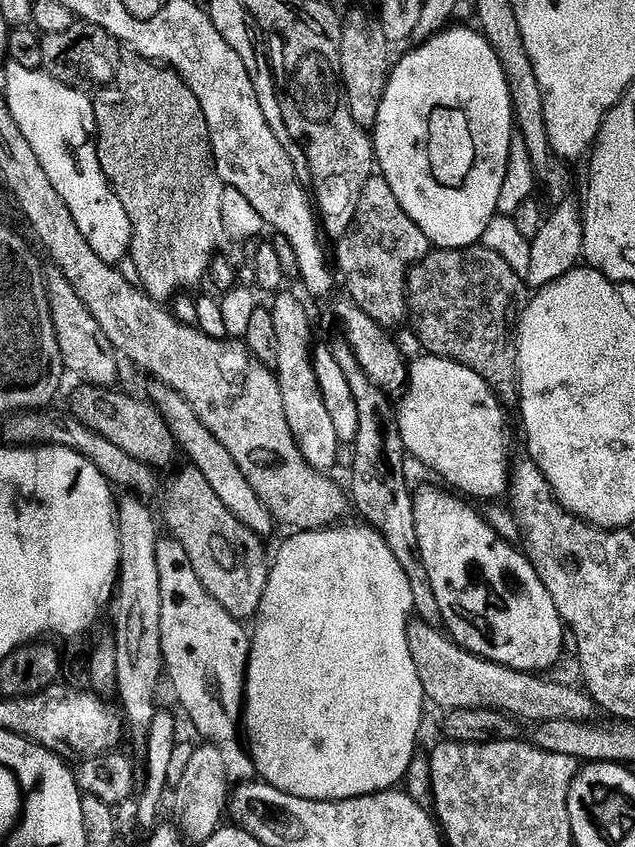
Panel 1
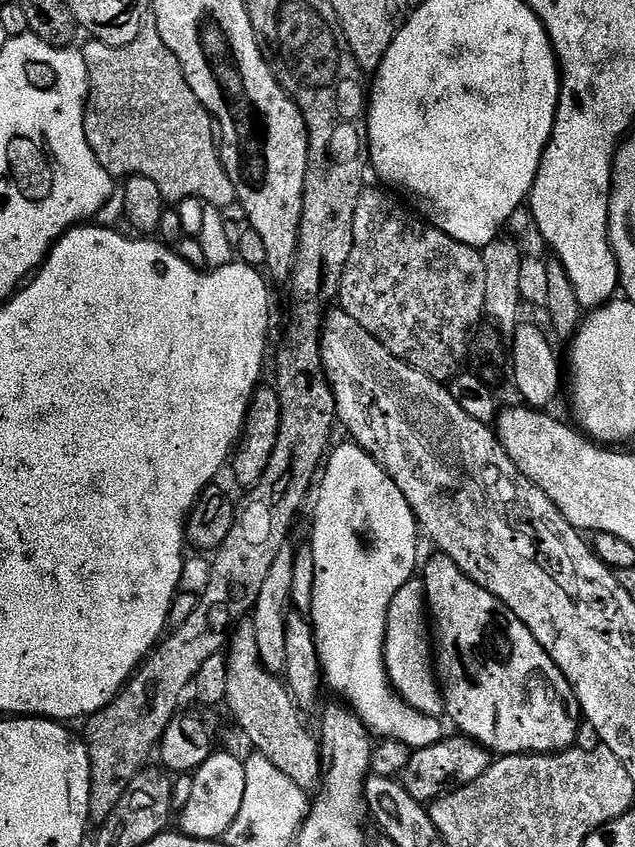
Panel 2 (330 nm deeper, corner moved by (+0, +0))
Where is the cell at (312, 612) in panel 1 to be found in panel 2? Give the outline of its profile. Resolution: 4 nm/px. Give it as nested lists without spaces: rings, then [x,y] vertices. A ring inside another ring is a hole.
[[[347,443],[337,448],[335,445],[327,453],[318,480],[320,497],[316,500],[316,517],[312,520],[310,547],[314,558],[314,594],[310,623],[320,659],[322,680],[341,696],[337,697],[355,712],[373,737],[401,740],[410,750],[434,746],[446,736],[441,721],[435,716],[424,716],[409,708],[393,692],[384,669],[384,630],[388,607],[394,594],[398,594],[405,582],[413,579],[415,572],[412,571],[418,568],[416,515],[408,508],[398,486],[394,486],[392,479],[384,473],[384,467],[359,444]]]

